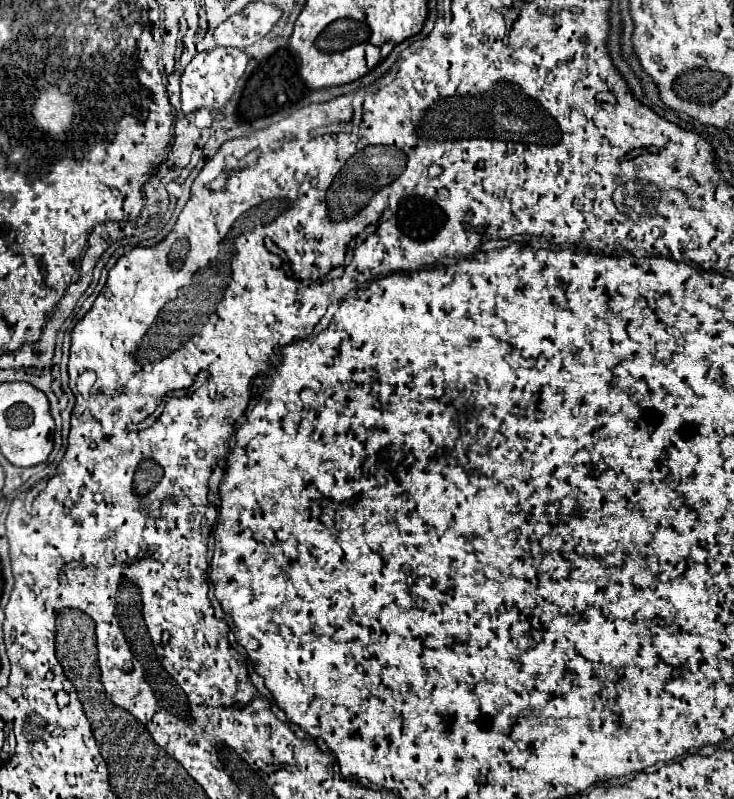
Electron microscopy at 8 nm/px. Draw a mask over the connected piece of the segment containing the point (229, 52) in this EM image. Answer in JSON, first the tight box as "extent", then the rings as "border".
{"extent":[181,47,247,115],"border":[[[215,47],[211,51],[199,53],[181,75],[181,111],[185,115],[199,109],[221,109],[233,95],[239,77],[247,67],[247,55],[233,47]]]}

